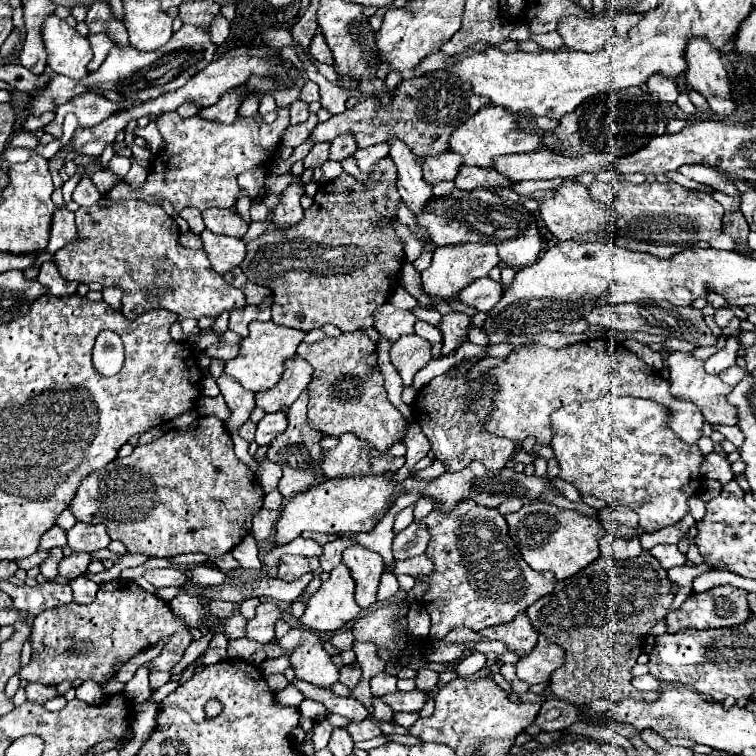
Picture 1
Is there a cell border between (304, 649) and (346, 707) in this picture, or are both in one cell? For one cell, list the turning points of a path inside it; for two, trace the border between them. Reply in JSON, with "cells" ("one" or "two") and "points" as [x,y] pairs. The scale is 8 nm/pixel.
{"cells":"two","points":[[298,678],[301,678],[302,680],[309,682],[309,685],[319,686],[320,688],[328,688]]}

